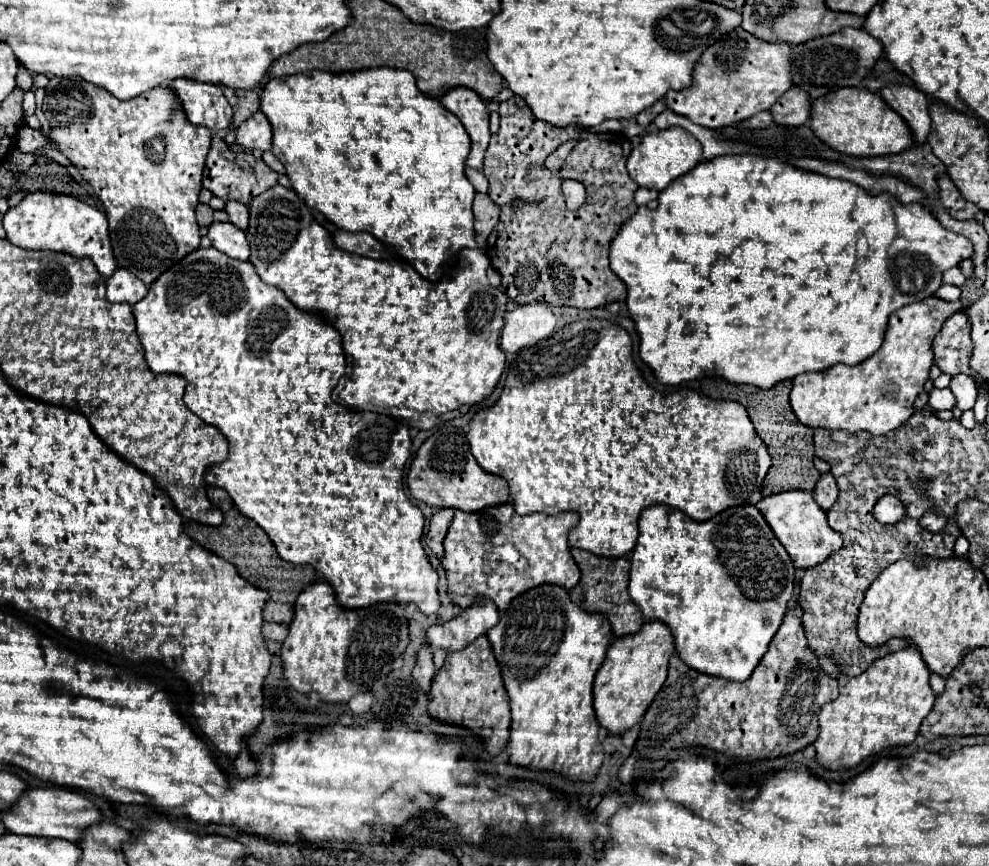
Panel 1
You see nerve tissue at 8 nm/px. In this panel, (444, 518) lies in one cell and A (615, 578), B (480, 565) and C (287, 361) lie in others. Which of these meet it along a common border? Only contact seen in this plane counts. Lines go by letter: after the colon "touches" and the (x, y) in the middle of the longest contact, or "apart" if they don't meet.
A: apart
B: touches (446, 534)
C: touches (423, 539)

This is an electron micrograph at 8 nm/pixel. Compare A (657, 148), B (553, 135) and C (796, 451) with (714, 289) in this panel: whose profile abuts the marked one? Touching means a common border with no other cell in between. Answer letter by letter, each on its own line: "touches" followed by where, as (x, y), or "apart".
A: touches (680, 174)
B: touches (608, 254)
C: touches (745, 383)

